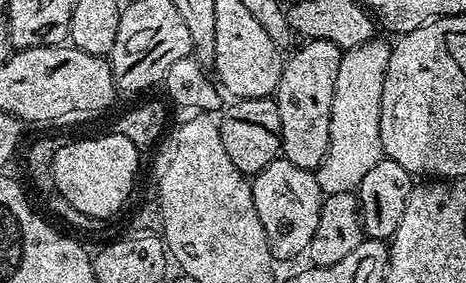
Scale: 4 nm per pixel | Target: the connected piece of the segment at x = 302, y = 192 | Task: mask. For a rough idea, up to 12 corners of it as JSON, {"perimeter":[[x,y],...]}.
{"perimeter":[[280,156],[250,184],[272,259],[306,255],[325,197]]}

